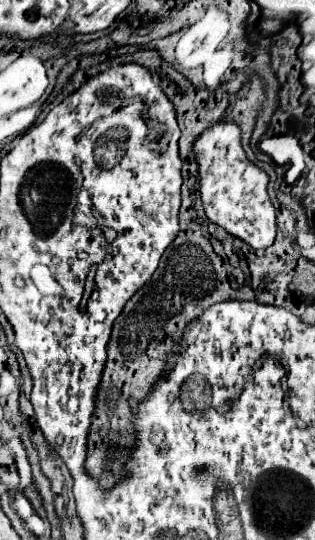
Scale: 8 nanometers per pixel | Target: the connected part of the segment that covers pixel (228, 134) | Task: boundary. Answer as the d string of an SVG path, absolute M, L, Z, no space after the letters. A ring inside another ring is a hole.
M228 119L206 129L192 145L192 153L200 171L200 199L206 219L232 237L242 239L252 249L264 249L274 243L276 237L276 211L264 191L264 171L248 163L248 157L240 145L240 127Z

